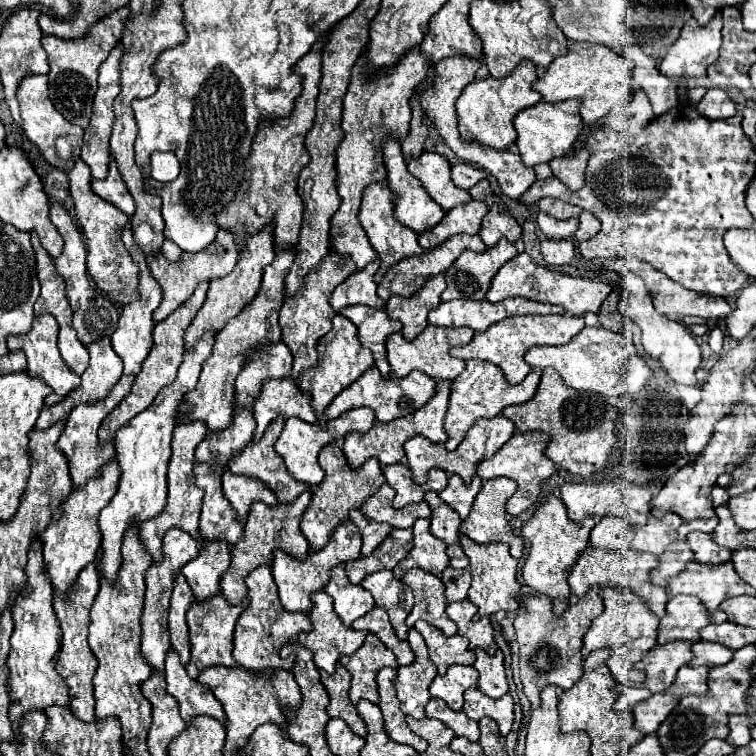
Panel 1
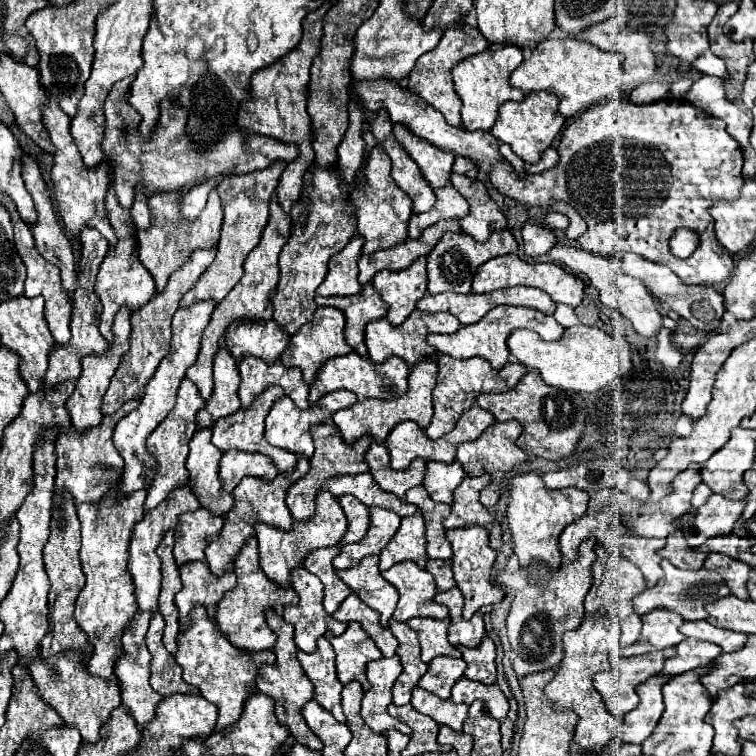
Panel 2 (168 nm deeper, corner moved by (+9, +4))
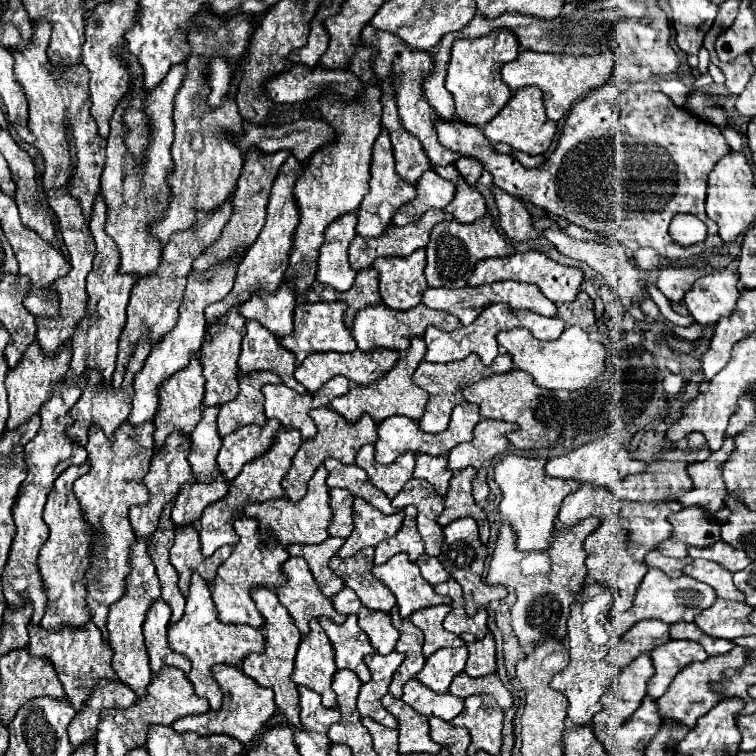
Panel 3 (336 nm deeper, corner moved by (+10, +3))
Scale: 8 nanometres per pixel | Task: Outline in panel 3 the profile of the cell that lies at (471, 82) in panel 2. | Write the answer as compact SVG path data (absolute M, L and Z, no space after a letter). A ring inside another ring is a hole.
M497 30L485 38L457 40L453 44L445 86L449 92L453 92L457 118L461 122L485 126L503 110L503 106L509 102L513 94L501 80L499 70L517 56L519 56L519 42L509 30Z

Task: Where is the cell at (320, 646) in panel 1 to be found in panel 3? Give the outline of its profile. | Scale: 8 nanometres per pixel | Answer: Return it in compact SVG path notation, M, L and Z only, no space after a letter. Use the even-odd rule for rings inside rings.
M297 556L297 558L289 558L285 562L285 574L287 574L287 582L285 586L277 588L275 594L279 598L279 602L287 608L289 616L293 618L295 626L299 628L299 632L305 636L309 634L309 622L313 618L329 618L335 624L343 624L347 616L339 614L335 608L331 608L331 600L327 600L319 586L315 584L315 578L307 566L307 562Z

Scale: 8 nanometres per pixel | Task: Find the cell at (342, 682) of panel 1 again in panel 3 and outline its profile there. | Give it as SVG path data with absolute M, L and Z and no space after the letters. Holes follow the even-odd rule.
M311 620L309 626L311 632L301 638L295 658L295 672L291 678L295 684L307 686L321 694L325 708L337 708L335 692L331 690L333 674L337 672L333 646L317 620Z

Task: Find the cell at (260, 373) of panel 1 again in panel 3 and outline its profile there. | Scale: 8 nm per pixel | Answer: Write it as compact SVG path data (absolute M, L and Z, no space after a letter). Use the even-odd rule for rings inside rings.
M283 282L275 294L259 292L239 306L239 314L245 320L257 320L277 338L283 338L293 330L293 310L295 296L289 282Z

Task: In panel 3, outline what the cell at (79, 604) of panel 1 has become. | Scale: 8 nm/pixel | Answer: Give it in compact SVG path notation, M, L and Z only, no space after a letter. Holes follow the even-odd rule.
M85 464L69 466L57 478L43 510L43 520L49 526L49 540L39 554L39 572L47 590L47 610L41 628L55 632L61 628L85 628L89 622L89 612L85 612L85 552L89 550L89 532L85 532L81 508L77 508L77 498L73 496L73 480L77 480L81 472L85 472Z

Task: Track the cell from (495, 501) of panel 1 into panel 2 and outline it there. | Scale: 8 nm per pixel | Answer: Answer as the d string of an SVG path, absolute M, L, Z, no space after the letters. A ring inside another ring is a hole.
M490 475L480 477L464 477L462 483L454 489L454 501L452 501L452 513L444 519L446 529L466 527L470 523L480 525L488 531L490 547L500 549L502 545L502 533L500 523L494 519L494 515L478 501L478 493L482 487L490 483Z

